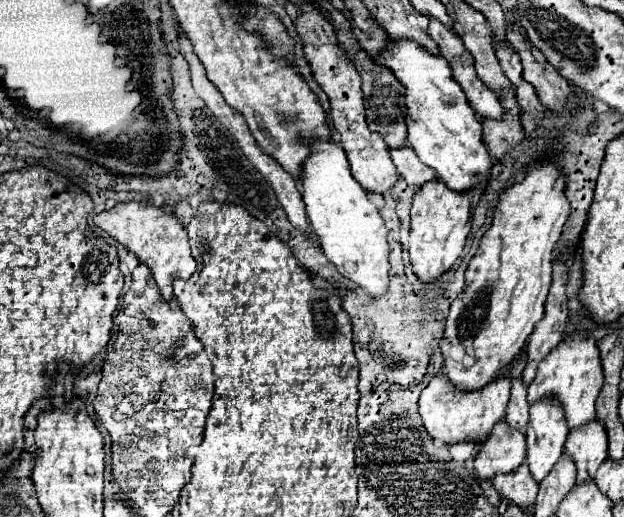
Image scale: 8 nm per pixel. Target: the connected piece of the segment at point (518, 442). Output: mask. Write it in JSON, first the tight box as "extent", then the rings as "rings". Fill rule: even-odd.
{"extent":[474,421,526,481],"rings":[[[500,421],[474,459],[478,479],[492,481],[498,473],[514,473],[526,459],[524,451],[524,435],[508,427],[506,421]]]}

